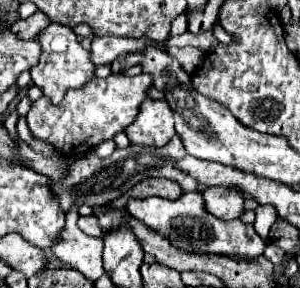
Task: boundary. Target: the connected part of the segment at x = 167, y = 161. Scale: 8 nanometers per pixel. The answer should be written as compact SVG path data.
M173 137L163 147L143 147L143 145L129 145L125 149L115 149L115 153L107 159L97 157L95 153L87 153L79 159L67 161L65 177L49 179L49 189L53 197L59 201L61 209L67 213L71 207L99 207L105 205L117 197L121 197L125 191L129 191L137 181L145 177L167 177L179 183L183 191L193 191L199 187L199 183L185 171L177 169L177 161L185 157L185 147L181 143L181 137Z

